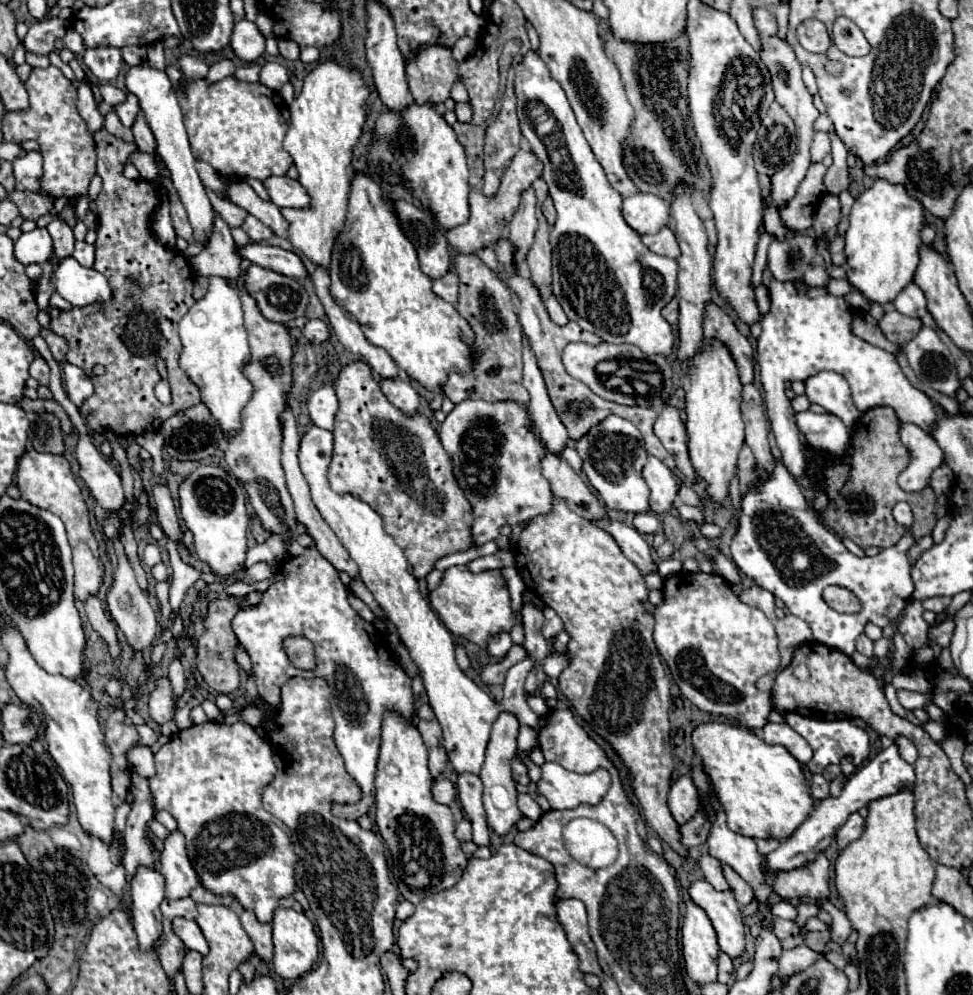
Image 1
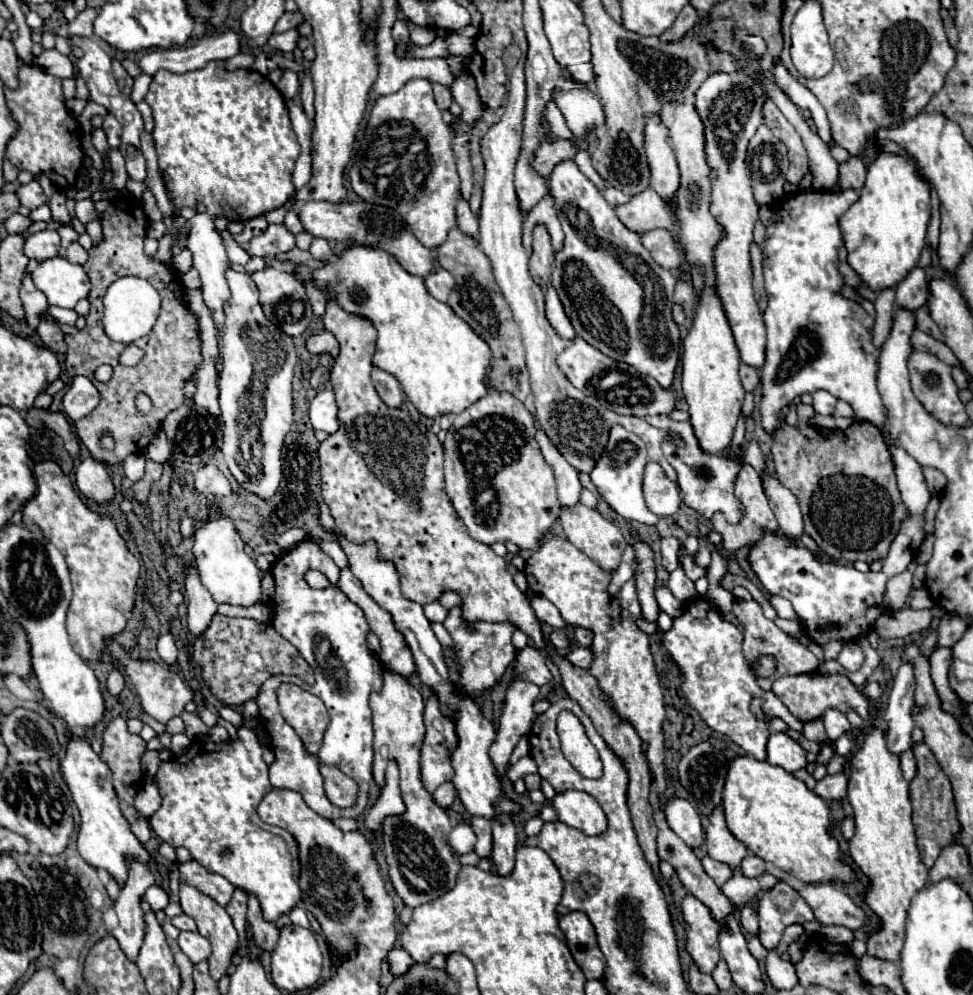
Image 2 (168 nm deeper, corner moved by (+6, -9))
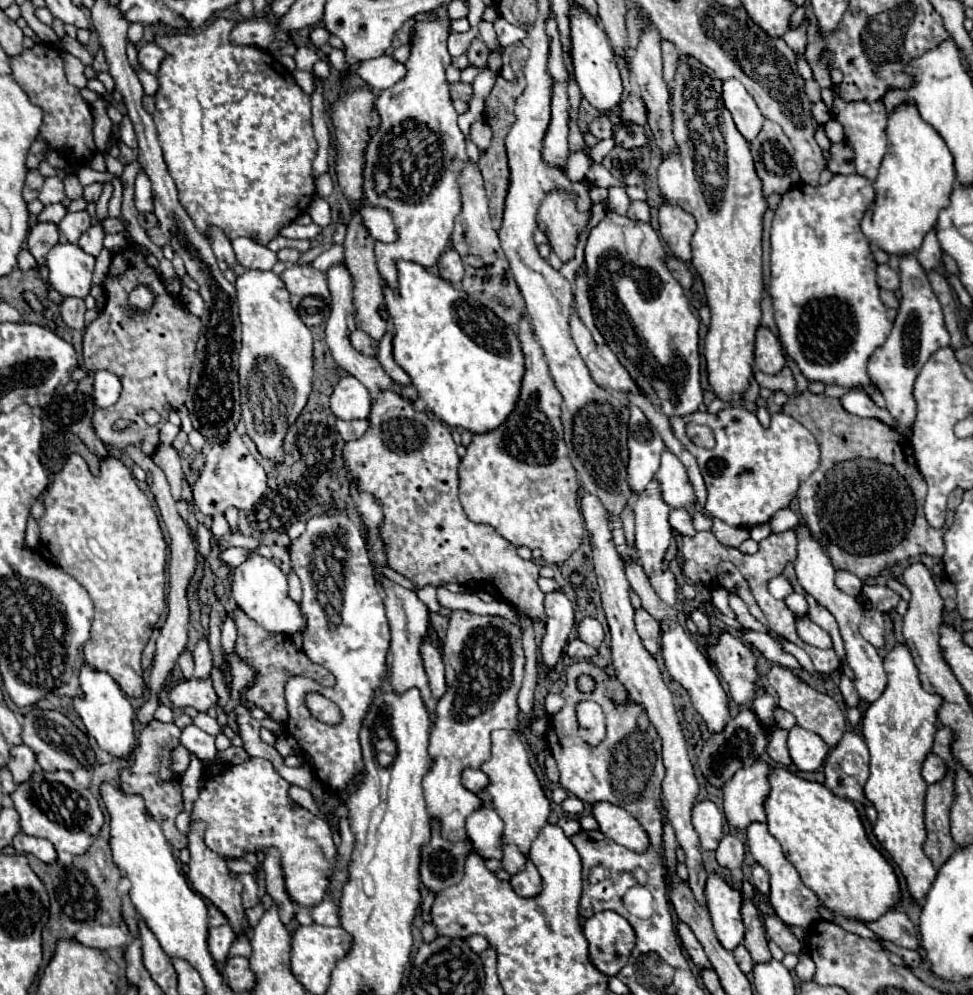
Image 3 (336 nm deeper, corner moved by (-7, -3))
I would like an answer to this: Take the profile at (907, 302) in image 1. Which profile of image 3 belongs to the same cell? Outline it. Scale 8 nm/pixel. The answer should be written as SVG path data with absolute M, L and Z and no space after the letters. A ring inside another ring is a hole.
M928 232L920 250L916 250L914 254L920 262L920 266L926 270L926 272L932 272L936 268L940 268L940 260L942 260L942 248L938 246L938 240L936 240L936 232Z

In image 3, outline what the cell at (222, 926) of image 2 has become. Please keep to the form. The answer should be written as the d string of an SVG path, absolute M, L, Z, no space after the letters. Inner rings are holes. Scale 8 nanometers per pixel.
M190 822L190 834L188 834L188 850L190 850L190 862L188 862L188 882L194 892L210 900L228 920L228 924L234 928L236 934L242 934L248 928L248 918L244 914L242 906L242 896L240 896L240 886L230 878L230 870L226 866L226 860L222 854L216 854L206 848L202 840L202 822Z

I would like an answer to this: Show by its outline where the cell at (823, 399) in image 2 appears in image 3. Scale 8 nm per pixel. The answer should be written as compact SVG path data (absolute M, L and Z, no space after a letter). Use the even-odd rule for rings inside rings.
M850 390L846 394L842 394L838 398L840 406L850 412L850 414L856 414L856 416L868 416L868 418L880 418L884 420L886 424L892 422L890 414L886 408L876 408L874 402L870 400L870 396L866 392L860 392L860 390Z

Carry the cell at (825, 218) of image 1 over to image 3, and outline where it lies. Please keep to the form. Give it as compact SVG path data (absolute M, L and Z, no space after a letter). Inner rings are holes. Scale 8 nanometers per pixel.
M836 174L836 176L832 176L832 180L826 186L810 186L810 184L794 186L792 190L788 190L782 196L780 206L774 212L772 230L770 230L770 240L772 240L772 278L770 278L768 292L772 296L774 318L776 318L776 326L778 326L778 334L780 334L780 342L784 346L784 352L786 352L786 356L790 360L796 362L796 366L800 368L804 378L808 378L808 382L836 384L836 386L844 386L844 388L868 388L868 386L874 386L874 382L870 382L870 376L866 374L868 358L890 336L892 322L886 318L886 306L878 296L876 264L872 262L872 254L870 254L870 248L868 248L870 244L868 244L868 240L864 238L864 234L860 230L860 220L862 220L864 212L868 210L868 206L872 202L874 202L874 184L868 178L862 178L858 174L852 174L852 176Z

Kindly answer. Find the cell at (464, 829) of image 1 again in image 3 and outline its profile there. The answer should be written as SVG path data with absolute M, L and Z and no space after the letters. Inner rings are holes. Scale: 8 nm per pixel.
M480 808L466 820L466 836L480 858L500 858L498 836L504 824L492 808Z

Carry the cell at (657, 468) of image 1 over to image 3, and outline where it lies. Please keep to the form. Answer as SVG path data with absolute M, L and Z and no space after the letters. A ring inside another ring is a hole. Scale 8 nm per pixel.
M664 452L660 460L660 468L654 474L654 480L658 482L662 490L662 498L672 508L686 508L694 502L694 490L688 482L686 468L680 462L678 456L672 452Z

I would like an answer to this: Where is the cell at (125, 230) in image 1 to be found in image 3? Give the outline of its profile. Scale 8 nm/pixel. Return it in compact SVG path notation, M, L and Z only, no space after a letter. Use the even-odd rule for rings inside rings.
M128 244L126 248L122 248L120 252L116 252L112 256L112 262L110 262L110 268L108 268L108 274L102 282L104 290L106 290L106 306L102 308L102 312L98 314L96 320L92 320L88 326L86 326L86 332L84 332L84 366L86 370L90 372L96 372L96 370L110 370L112 374L118 374L120 382L122 382L122 392L120 392L120 398L114 406L106 408L106 410L96 410L94 412L94 418L92 418L92 426L98 434L98 438L104 442L104 444L110 444L118 450L126 450L126 446L138 446L142 450L142 454L154 454L154 450L158 448L160 440L158 440L158 432L160 428L166 424L168 420L168 410L166 406L170 406L172 410L178 410L178 406L182 406L186 402L186 394L188 394L188 378L190 378L190 368L192 368L192 362L194 362L194 354L196 354L196 342L198 342L198 332L200 332L200 318L186 312L184 304L166 290L164 286L164 280L162 276L150 268L146 264L146 256L142 252L142 248L138 244ZM136 284L148 284L154 292L156 292L156 304L154 308L148 312L148 316L136 316L136 318L128 318L126 316L126 298L128 298L128 292L136 286ZM148 408L154 408L156 412L160 412L162 420L156 424L156 426L148 426L144 420L142 420L142 412L148 410ZM118 418L128 418L132 424L128 430L124 432L114 432L112 430L112 424L118 420Z

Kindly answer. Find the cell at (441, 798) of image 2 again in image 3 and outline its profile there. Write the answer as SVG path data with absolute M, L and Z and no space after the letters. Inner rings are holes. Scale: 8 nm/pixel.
M464 770L462 772L462 786L474 794L478 794L484 786L488 784L486 774L482 774L480 770Z

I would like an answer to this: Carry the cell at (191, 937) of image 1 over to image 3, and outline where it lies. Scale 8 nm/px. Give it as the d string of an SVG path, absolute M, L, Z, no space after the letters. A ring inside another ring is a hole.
M230 924L218 926L218 928L210 928L210 938L208 938L208 946L210 946L210 954L214 954L214 958L218 962L226 962L226 954L228 948L232 946L236 934L232 930Z

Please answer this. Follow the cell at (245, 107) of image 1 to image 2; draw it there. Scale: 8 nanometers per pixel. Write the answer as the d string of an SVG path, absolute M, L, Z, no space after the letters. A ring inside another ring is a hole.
M213 60L209 62L205 68L201 70L193 70L193 72L185 72L185 74L173 74L173 72L167 72L167 70L159 70L155 76L153 76L153 82L149 86L149 92L145 96L145 102L151 106L153 110L153 120L155 120L155 128L153 128L153 140L155 140L155 148L157 148L157 154L159 154L159 170L163 174L163 182L165 182L165 188L173 200L173 204L177 208L197 208L197 204L203 204L207 208L207 214L215 220L215 218L227 218L231 222L245 222L245 220L251 220L255 216L263 216L275 208L281 208L287 200L291 200L295 196L295 186L291 182L291 174L293 174L293 166L295 166L295 160L301 152L299 148L299 142L297 142L297 136L291 128L291 120L289 120L289 112L287 112L287 106L285 106L285 100L281 96L281 92L271 84L271 80L255 70L245 70L245 68L239 68L239 70L227 70L225 68L225 62L223 60Z

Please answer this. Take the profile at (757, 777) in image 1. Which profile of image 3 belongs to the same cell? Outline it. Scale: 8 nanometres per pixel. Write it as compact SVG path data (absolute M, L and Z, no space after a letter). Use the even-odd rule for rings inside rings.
M788 768L770 770L770 794L766 796L766 824L780 842L784 856L832 912L852 920L880 918L900 898L898 878L886 858L868 842L860 814L846 798L838 798L820 782L810 782Z

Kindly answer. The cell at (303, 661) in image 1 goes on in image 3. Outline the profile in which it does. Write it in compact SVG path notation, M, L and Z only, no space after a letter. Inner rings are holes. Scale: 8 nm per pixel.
M234 608L232 618L234 618L236 630L238 630L234 652L236 652L236 656L240 660L246 660L248 666L256 672L256 680L254 680L252 686L248 686L244 690L244 696L246 696L246 700L256 704L258 708L266 710L272 720L286 722L286 718L288 718L286 702L284 702L284 684L286 684L286 680L290 676L302 674L302 676L308 676L308 678L316 680L322 686L334 686L334 676L324 666L318 666L318 664L310 662L308 656L296 648L296 644L292 642L290 636L286 636L286 634L270 634L270 632L262 630L262 626L258 626L254 620L250 620L242 612L242 608Z

